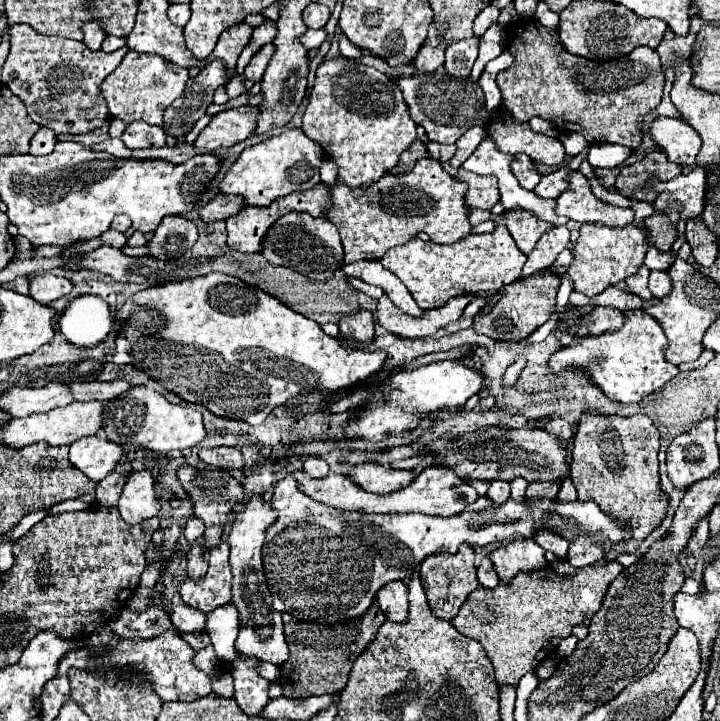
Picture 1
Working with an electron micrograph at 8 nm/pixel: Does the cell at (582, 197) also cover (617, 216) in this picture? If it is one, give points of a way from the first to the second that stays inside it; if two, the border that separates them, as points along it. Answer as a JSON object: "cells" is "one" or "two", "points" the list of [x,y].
{"cells":"one","points":[[593,215]]}

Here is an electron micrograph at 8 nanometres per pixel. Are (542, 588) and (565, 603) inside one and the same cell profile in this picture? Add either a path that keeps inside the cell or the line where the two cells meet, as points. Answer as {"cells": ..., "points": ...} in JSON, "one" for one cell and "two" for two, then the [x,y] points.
{"cells":"one","points":[[555,592]]}

